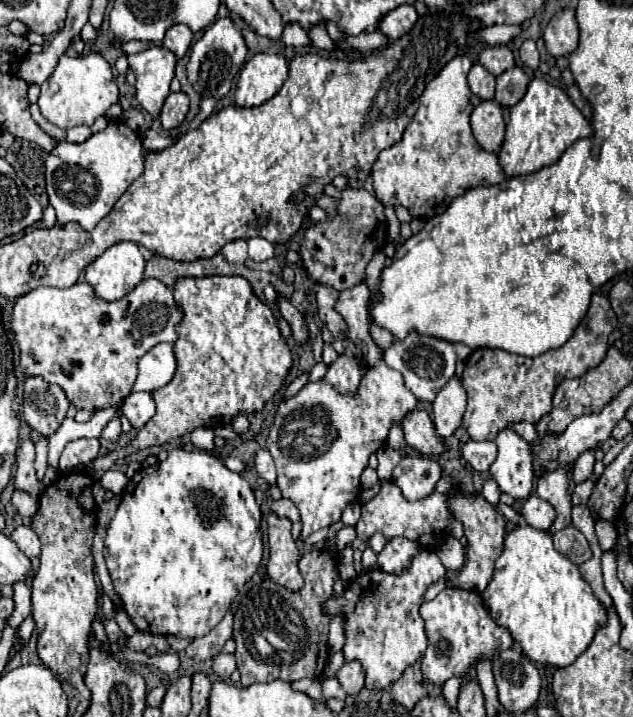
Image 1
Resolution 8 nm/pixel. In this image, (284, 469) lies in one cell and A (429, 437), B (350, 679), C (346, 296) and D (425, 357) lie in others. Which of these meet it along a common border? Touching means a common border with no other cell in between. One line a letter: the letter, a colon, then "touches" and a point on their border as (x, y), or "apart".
A: touches (407, 414)
B: apart
C: touches (373, 364)
D: touches (403, 378)

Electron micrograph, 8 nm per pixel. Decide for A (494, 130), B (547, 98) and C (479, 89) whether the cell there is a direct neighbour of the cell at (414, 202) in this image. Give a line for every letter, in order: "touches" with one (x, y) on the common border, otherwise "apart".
A: touches (475, 137)
B: touches (501, 166)
C: touches (467, 81)

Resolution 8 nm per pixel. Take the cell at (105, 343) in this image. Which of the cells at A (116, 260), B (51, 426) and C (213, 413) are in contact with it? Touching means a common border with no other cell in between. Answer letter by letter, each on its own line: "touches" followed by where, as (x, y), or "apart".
A: touches (108, 300)
B: touches (52, 384)
C: touches (182, 313)

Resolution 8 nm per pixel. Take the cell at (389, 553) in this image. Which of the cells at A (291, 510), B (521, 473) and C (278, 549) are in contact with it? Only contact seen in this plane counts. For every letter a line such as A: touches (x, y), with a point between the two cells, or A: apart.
A: apart
B: apart
C: apart

